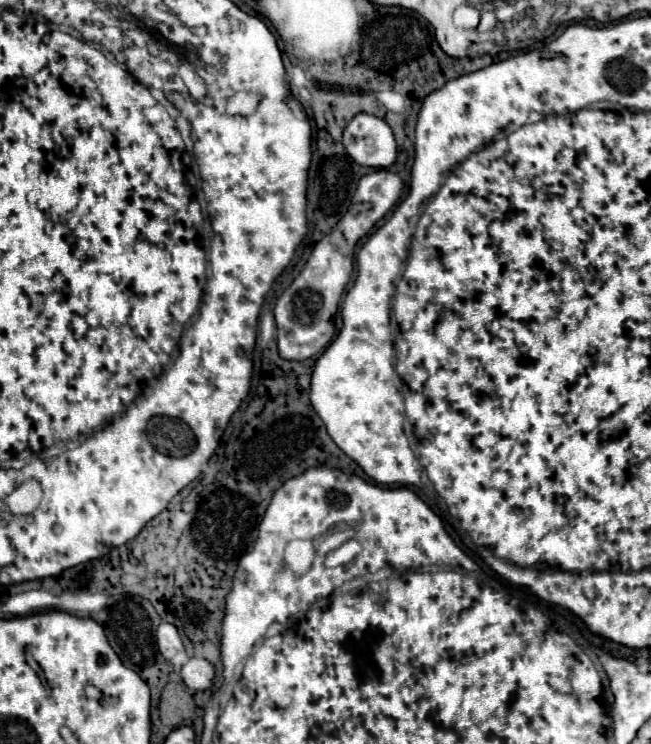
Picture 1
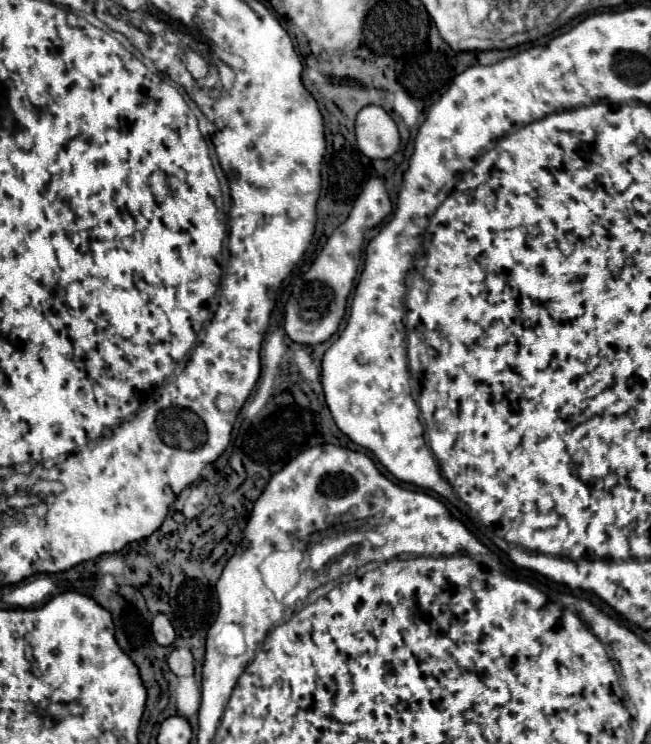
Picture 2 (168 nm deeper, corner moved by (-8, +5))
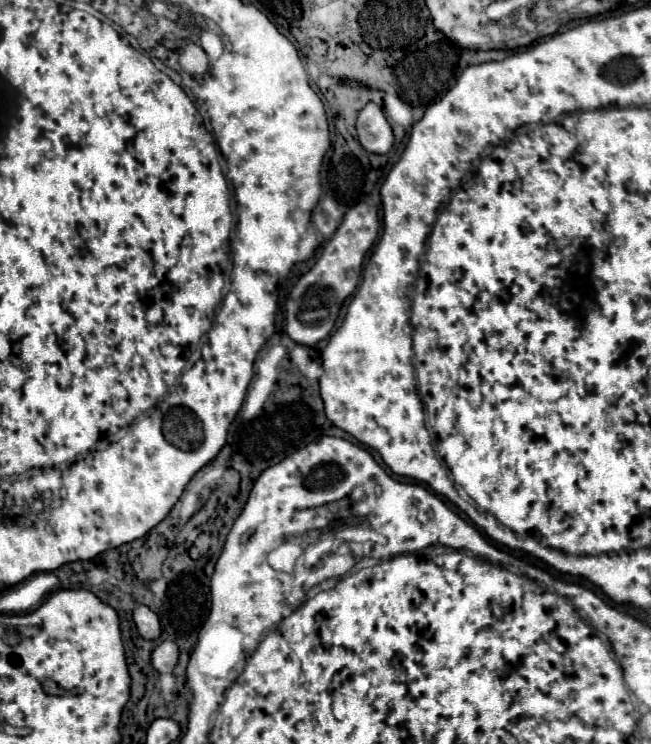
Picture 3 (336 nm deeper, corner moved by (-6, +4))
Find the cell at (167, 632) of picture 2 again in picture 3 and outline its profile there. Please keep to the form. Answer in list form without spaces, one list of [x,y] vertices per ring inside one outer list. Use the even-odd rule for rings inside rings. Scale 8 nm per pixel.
[[[137,605],[133,611],[133,621],[137,625],[137,631],[143,639],[155,639],[159,637],[159,619],[157,615],[145,607],[145,605]]]

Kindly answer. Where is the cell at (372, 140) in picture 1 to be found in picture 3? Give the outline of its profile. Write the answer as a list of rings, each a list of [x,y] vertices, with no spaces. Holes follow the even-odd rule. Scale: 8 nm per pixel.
[[[367,103],[357,117],[357,135],[369,153],[387,153],[393,145],[393,131],[383,111],[375,103]]]

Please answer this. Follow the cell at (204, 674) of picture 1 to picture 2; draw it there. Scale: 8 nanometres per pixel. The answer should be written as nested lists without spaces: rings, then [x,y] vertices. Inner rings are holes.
[[[175,648],[169,656],[169,668],[177,674],[177,676],[193,676],[195,674],[195,664],[193,664],[193,656],[189,648]]]

